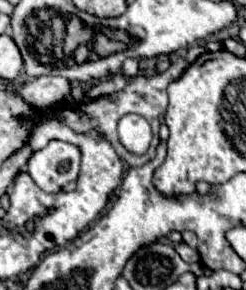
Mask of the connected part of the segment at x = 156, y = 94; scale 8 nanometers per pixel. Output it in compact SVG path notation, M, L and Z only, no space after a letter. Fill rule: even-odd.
M181 57L181 59L175 59L175 63L171 63L171 67L163 73L155 73L155 75L139 75L133 83L129 83L125 89L113 93L113 95L103 95L91 103L57 103L55 107L55 115L59 115L59 119L63 119L73 131L79 131L79 133L87 133L87 131L97 131L101 135L105 135L109 139L109 143L115 147L117 155L129 165L129 167L139 167L147 161L151 161L155 157L155 151L157 151L157 145L159 145L159 117L165 113L167 109L167 85L175 79L181 77L181 73L187 69L187 61ZM127 113L137 113L141 117L145 117L149 123L151 123L151 129L153 129L153 141L151 141L151 147L149 151L143 155L143 157L137 157L137 155L131 155L129 151L123 149L123 145L119 143L119 137L117 137L117 123L123 115Z

